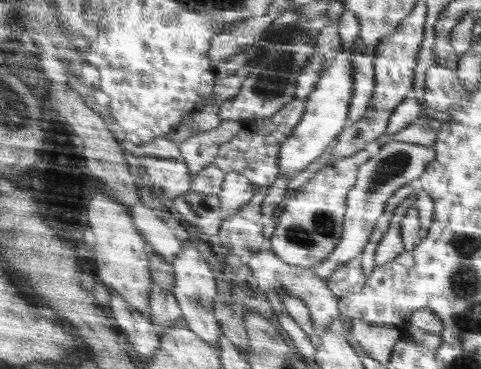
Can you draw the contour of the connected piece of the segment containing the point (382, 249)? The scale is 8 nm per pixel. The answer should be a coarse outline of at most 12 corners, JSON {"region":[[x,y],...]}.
{"region":[[418,188],[398,206],[390,229],[378,242],[376,266],[405,252],[400,221],[417,200]]}

